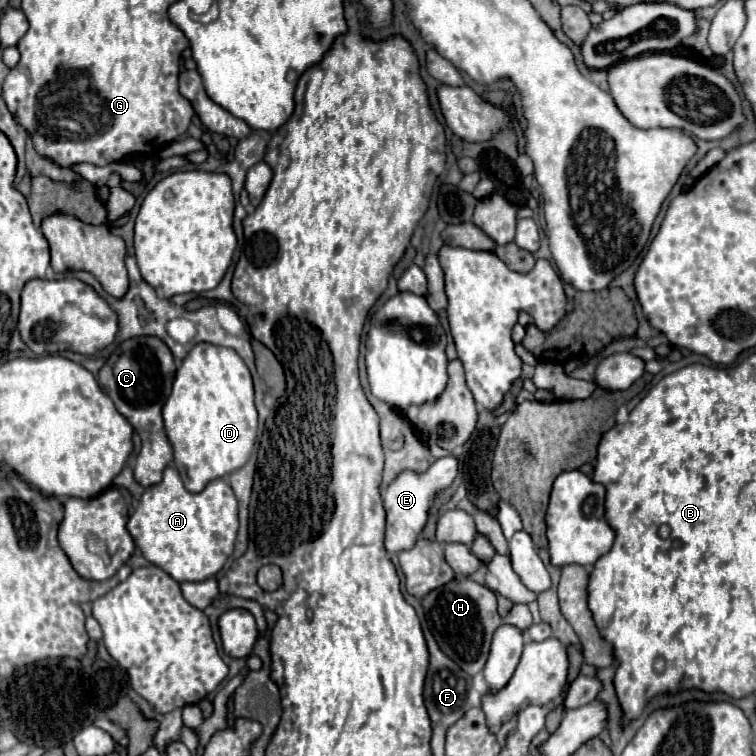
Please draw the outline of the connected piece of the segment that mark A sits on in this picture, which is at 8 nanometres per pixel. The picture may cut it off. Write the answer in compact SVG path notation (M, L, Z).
M168 466L162 482L142 494L136 512L128 520L128 532L150 564L168 572L176 582L200 582L216 576L234 550L238 502L230 484L220 478L198 494L188 492L178 470Z

